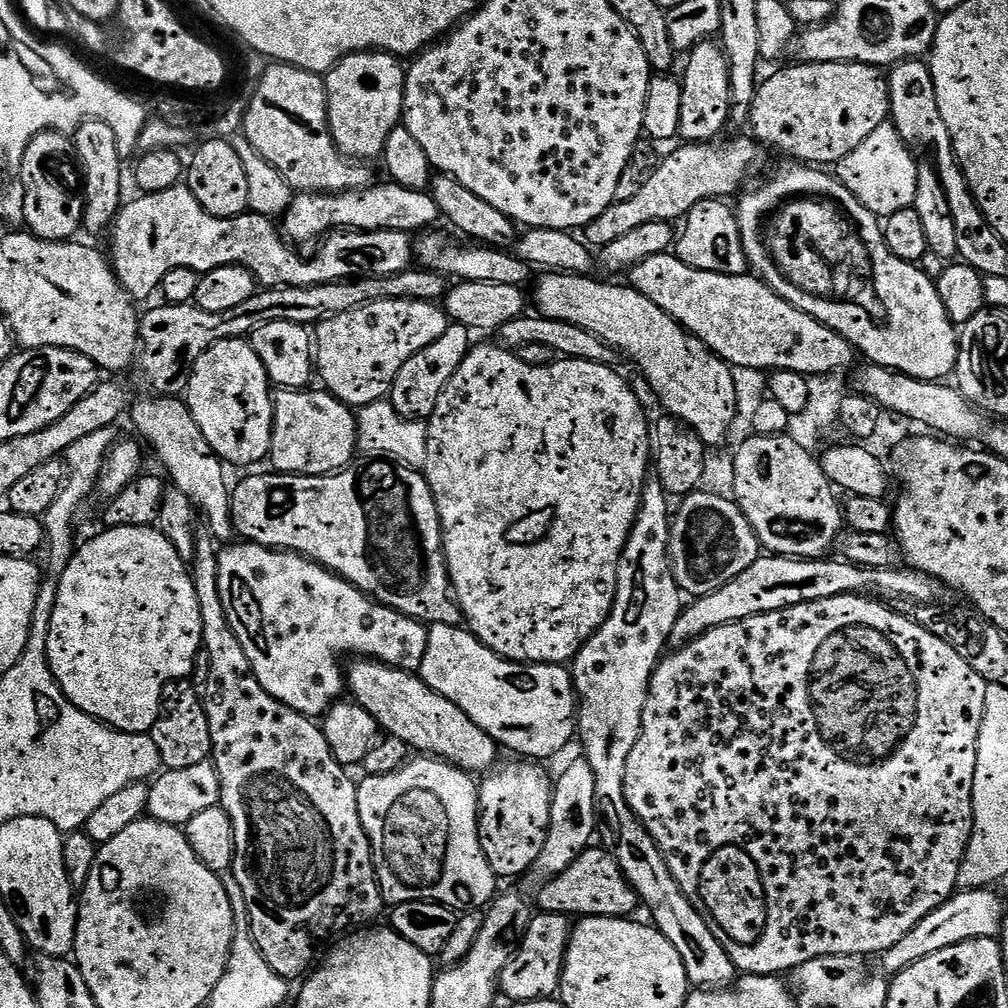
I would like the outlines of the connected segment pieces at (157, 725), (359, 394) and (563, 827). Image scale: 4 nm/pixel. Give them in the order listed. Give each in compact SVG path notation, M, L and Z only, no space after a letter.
M188 678L172 680L162 690L160 713L151 730L154 746L158 746L161 765L165 769L182 770L186 766L198 766L198 762L212 755L210 722L206 718L204 701L198 688Z
M379 300L346 314L329 316L314 328L315 371L319 379L320 376L324 379L323 387L349 408L365 408L367 404L383 400L391 393L398 370L402 370L402 366L406 366L406 362L410 362L410 358L414 358L418 350L426 350L426 346L430 346L434 338L446 334L449 323L448 313L443 307L427 300Z
M583 758L570 761L564 773L554 780L546 842L542 846L542 854L538 854L530 869L531 875L537 876L537 881L543 882L562 874L570 862L574 862L590 847L592 835L596 832L596 808L596 778L590 762Z

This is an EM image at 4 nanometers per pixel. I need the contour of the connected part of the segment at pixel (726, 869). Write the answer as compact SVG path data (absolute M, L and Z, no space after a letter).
M731 844L710 854L700 871L698 900L711 923L729 941L732 939L736 944L756 945L763 941L764 932L768 929L768 899L758 866L744 849Z

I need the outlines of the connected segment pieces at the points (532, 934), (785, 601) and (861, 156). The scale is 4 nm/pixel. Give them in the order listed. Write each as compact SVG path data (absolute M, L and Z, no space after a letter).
M537 911L528 924L522 942L516 947L516 953L506 962L500 975L499 991L508 1000L523 1002L552 998L560 991L560 975L564 969L564 959L568 943L572 937L573 925L569 917L553 912Z
M761 554L738 578L726 582L718 590L705 596L697 596L685 603L680 610L678 622L670 634L668 644L673 649L684 647L691 640L714 630L738 622L742 618L754 618L767 612L781 612L783 608L798 606L802 602L818 602L822 598L851 596L863 593L864 588L877 588L888 596L901 596L912 600L913 605L939 604L947 601L949 589L938 578L915 572L909 567L893 566L891 568L861 568L859 564L850 564L843 559L821 558L819 560L797 560L795 556L774 556Z
M889 120L878 126L876 131L855 150L850 150L846 158L837 162L834 166L834 175L846 186L846 190L850 190L850 194L854 194L854 198L858 198L858 202L862 202L862 206L866 206L866 210L870 210L877 218L887 218L898 214L898 210L913 207L915 196L918 194L919 170L918 160L912 156L915 156L913 149L908 147L895 124Z

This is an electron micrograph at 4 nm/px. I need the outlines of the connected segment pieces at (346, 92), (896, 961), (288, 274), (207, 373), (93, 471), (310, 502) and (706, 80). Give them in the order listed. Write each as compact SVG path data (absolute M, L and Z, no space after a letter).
M355 52L343 56L326 74L328 125L336 147L354 160L376 159L404 114L405 65L390 52Z
M991 887L957 890L947 902L938 906L938 910L926 914L926 918L922 918L922 922L918 922L918 926L898 942L898 946L890 946L890 950L883 953L882 960L889 973L895 974L922 958L930 958L930 954L938 954L938 950L946 950L946 946L958 946L971 940L997 939L1005 926L1004 900L996 890Z
M186 186L140 194L137 197L137 200L129 199L121 207L120 213L116 215L116 223L110 229L110 237L112 236L110 263L116 271L116 277L136 302L146 299L155 288L157 291L164 283L164 276L170 274L170 270L175 268L189 268L203 274L218 266L240 264L254 273L257 281L264 288L285 288L286 286L318 286L335 280L355 280L361 276L393 276L408 271L414 264L414 240L407 232L337 230L315 249L316 256L303 260L296 253L299 251L282 235L281 229L277 225L276 229L272 225L275 223L269 217L259 216L254 211L249 210L232 218L215 216L205 212L198 198L194 198L194 194Z
M247 339L219 340L196 360L188 373L186 403L198 430L225 465L269 459L276 409L274 392L268 371Z
M112 428L94 430L94 434L86 434L86 438L70 445L67 452L62 456L66 465L64 485L58 494L58 498L54 498L54 506L50 506L50 510L46 510L42 517L46 537L46 553L48 552L46 572L49 577L60 577L66 570L66 566L70 566L72 556L76 553L77 545L72 544L72 519L75 518L80 503L91 492L95 493L97 491L100 475L104 472L104 464L108 461L108 449L114 443L114 435L112 436L112 434L114 434Z
M371 454L365 455L363 457L364 461L359 463L353 462L348 465L347 468L341 468L338 472L331 472L329 476L297 476L295 474L271 474L272 476L248 476L240 485L233 487L231 489L232 494L232 527L234 529L235 535L237 537L243 538L245 541L251 542L253 544L261 544L264 548L279 548L285 552L298 552L308 557L309 560L315 560L317 564L323 564L324 567L335 572L337 576L340 576L343 580L349 580L355 588L360 589L361 592L367 592L373 600L380 601L388 608L393 608L396 612L401 612L403 616L408 616L412 620L418 620L423 622L425 625L431 626L433 624L455 624L459 625L462 620L462 613L460 611L460 606L456 602L455 595L450 594L450 581L448 578L448 563L444 557L444 535L440 529L440 515L438 514L438 506L434 502L434 494L430 490L428 485L428 480L425 478L423 471L418 468L411 468L406 466L402 462L391 459L387 456L373 456Z
M716 42L696 45L687 53L688 65L682 75L682 118L680 119L681 141L690 144L707 144L715 141L724 127L729 127L732 115L732 87L728 56Z

